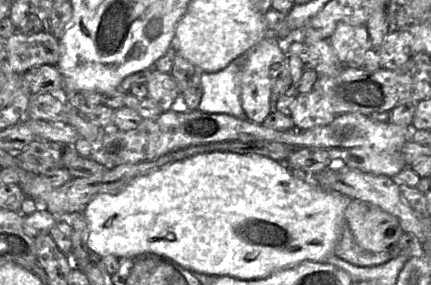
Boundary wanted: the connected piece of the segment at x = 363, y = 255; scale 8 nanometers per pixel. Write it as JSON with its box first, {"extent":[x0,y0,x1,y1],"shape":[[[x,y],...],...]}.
{"extent":[334,222,393,266],"shape":[[[346,222],[335,246],[334,254],[359,266],[375,266],[393,258],[391,252],[372,252],[359,246]]]}

